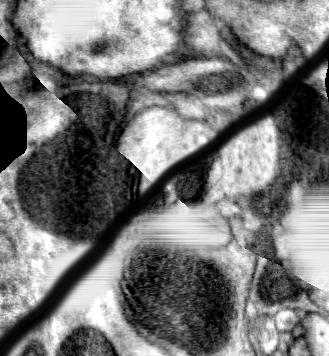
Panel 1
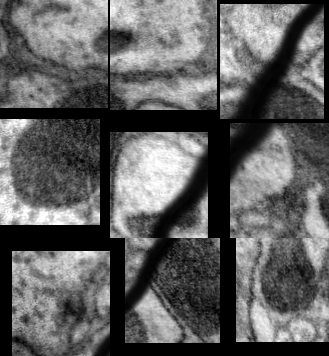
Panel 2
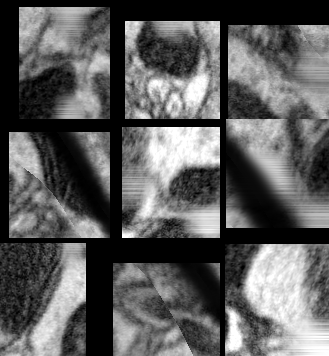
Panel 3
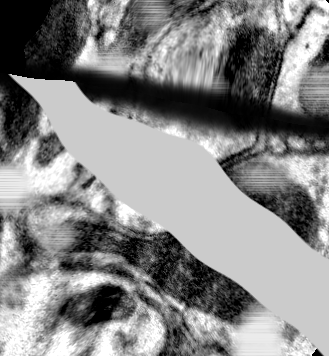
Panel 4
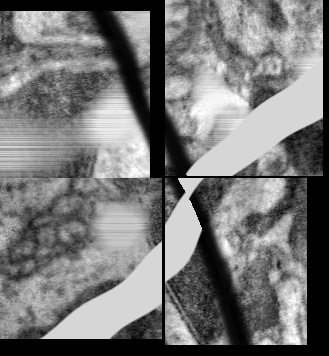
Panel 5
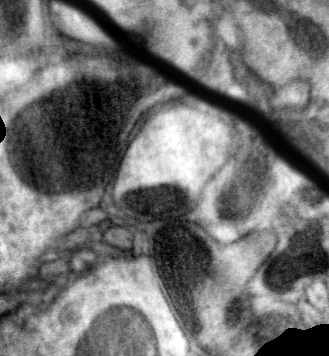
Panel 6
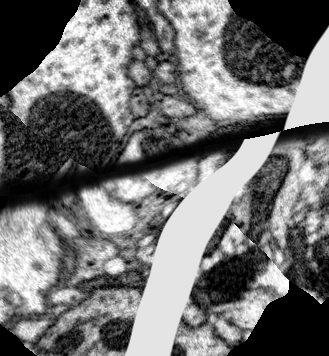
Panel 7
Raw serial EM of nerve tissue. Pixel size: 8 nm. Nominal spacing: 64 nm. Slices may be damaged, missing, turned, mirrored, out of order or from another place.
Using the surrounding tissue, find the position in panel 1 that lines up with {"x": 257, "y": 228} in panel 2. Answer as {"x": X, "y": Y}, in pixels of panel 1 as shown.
{"x": 238, "y": 218}

